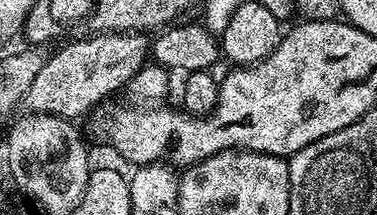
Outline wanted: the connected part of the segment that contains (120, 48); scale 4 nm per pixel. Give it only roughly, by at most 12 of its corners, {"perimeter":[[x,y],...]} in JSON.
{"perimeter":[[142,33],[61,44],[22,102],[77,119],[150,57]]}

